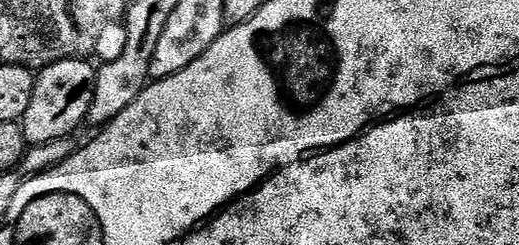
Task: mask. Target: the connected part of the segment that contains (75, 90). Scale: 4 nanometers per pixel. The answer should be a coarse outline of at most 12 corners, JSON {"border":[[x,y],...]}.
{"border":[[39,69],[22,121],[29,145],[67,140],[88,119],[97,69]]}

